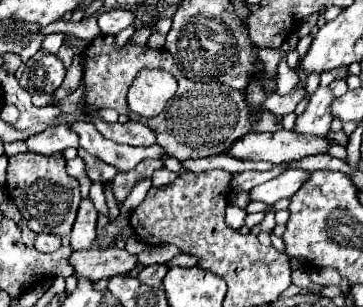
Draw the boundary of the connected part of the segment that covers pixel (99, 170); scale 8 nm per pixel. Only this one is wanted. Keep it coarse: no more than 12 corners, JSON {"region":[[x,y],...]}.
{"region":[[78,148],[80,158],[86,162],[90,180],[108,182],[118,172]]}

